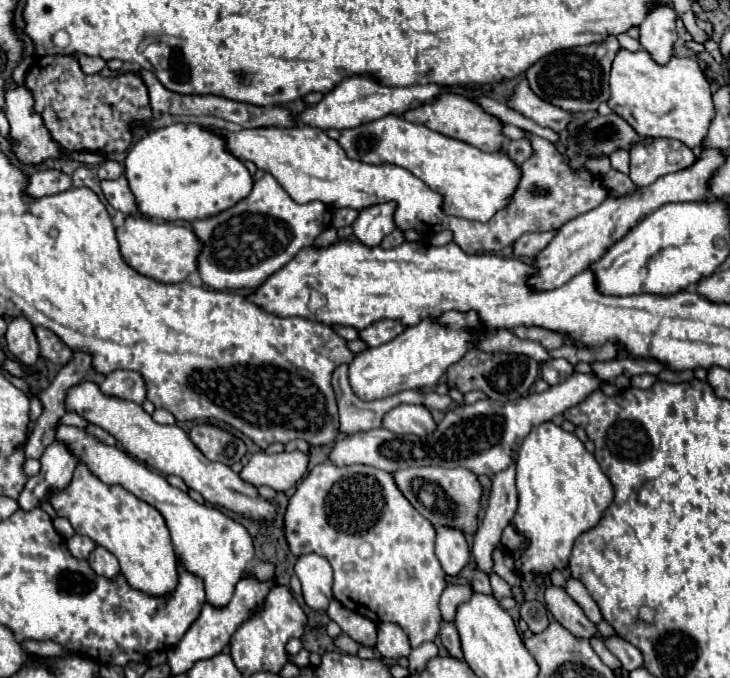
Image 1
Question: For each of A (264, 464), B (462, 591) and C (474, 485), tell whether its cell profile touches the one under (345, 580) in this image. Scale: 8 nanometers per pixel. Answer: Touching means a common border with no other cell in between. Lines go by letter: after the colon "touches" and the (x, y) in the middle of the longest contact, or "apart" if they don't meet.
A: touches (301, 479)
B: touches (439, 601)
C: touches (411, 503)

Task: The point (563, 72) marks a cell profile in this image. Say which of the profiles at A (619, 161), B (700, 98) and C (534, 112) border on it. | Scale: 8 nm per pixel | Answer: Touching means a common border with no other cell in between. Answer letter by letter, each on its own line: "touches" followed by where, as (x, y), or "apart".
A: apart
B: touches (609, 74)
C: touches (543, 98)

